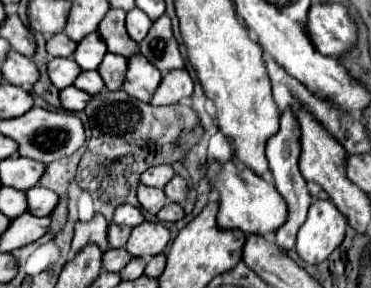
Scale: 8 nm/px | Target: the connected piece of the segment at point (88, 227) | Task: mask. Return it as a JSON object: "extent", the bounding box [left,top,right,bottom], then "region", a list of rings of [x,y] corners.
{"extent":[72,213,108,253],"region":[[[96,213],[90,221],[78,221],[74,229],[74,239],[72,239],[72,253],[78,253],[88,243],[96,243],[100,245],[102,251],[106,251],[108,249],[106,229],[108,229],[108,223],[100,213]]]}

